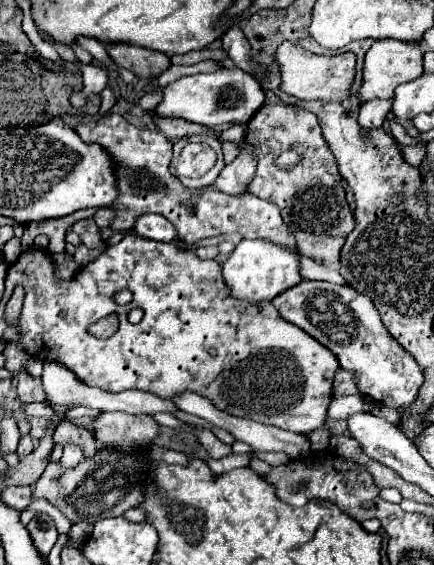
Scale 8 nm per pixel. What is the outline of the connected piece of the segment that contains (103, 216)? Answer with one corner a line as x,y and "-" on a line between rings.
102,207
102,209
98,209
96,211
96,215
94,215
94,221
96,221
96,225
100,227
100,229
104,229
104,227
108,227
110,225
110,219
114,217
114,211
112,209
108,209
108,207

